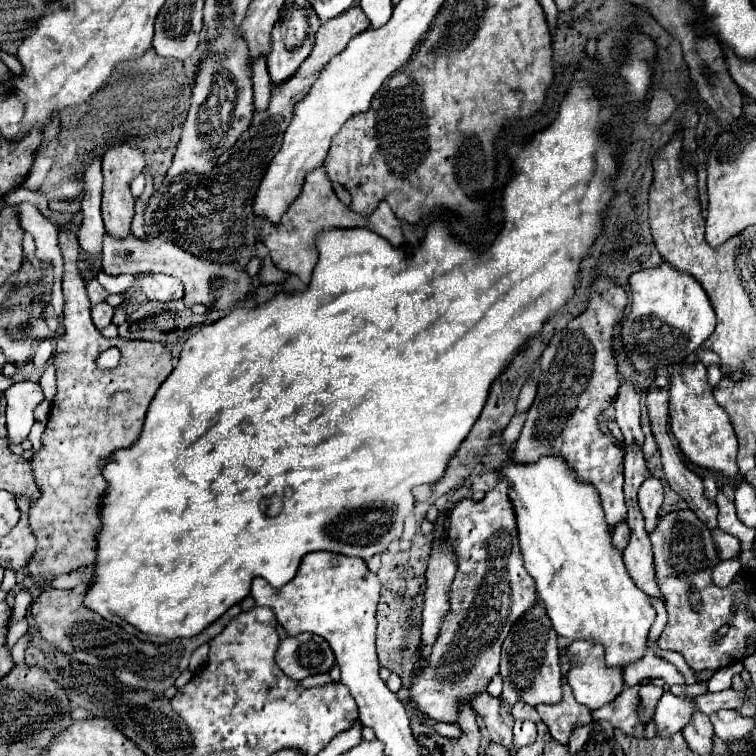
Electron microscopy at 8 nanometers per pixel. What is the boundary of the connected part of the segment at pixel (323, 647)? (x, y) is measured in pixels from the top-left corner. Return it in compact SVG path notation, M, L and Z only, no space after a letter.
M315 634L283 636L275 654L279 668L293 680L325 674L335 666L335 654L331 646Z

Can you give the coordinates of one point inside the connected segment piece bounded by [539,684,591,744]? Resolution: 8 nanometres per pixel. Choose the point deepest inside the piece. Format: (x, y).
(561, 719)

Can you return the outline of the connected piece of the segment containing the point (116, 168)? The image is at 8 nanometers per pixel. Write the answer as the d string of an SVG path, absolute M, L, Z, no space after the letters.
M121 142L115 146L107 146L103 150L103 204L101 204L101 212L103 212L103 222L105 222L105 230L115 236L115 238L125 238L131 234L129 226L135 214L135 198L131 196L131 180L135 176L139 176L145 168L145 156L139 148L131 146L129 142Z

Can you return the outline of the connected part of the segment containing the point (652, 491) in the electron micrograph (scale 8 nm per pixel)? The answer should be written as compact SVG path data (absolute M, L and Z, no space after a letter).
M653 474L647 476L647 480L639 488L639 506L645 516L645 530L651 532L657 526L657 510L663 504L663 482L655 478Z

